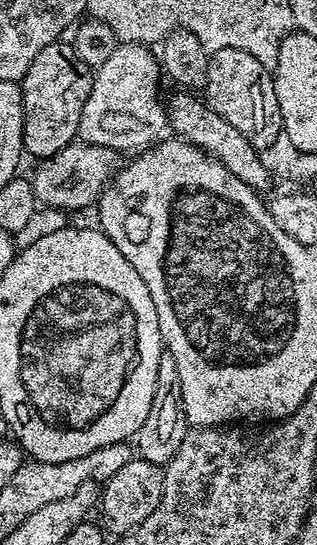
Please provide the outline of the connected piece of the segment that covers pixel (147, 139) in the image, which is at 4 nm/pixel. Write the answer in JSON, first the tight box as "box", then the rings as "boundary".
{"box":[78,44,168,151],"boundary":[[[116,44],[113,55],[109,55],[109,59],[105,59],[105,63],[101,63],[101,67],[94,70],[89,99],[85,99],[85,107],[81,111],[78,140],[82,144],[116,151],[122,149],[142,151],[156,144],[164,136],[168,123],[164,98],[162,96],[159,98],[161,62],[158,56],[150,51],[152,50],[146,44]]]}

